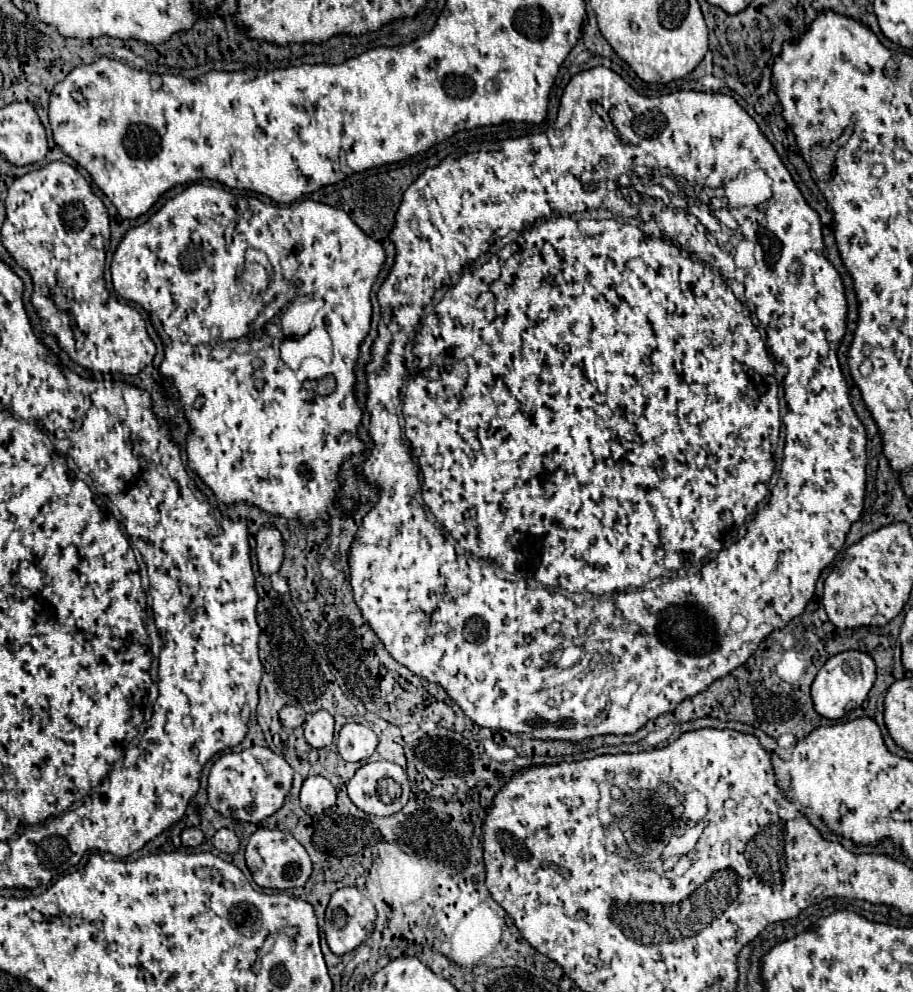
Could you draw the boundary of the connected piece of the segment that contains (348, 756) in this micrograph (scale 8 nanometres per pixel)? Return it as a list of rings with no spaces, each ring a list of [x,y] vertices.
[[[352,722],[342,726],[336,744],[338,744],[338,754],[346,762],[362,762],[376,752],[378,738],[370,726]]]

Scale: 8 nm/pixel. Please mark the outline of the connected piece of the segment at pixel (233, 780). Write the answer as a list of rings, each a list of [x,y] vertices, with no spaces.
[[[252,746],[242,752],[230,752],[220,756],[208,776],[208,802],[226,818],[242,822],[260,822],[272,816],[282,804],[292,786],[290,764],[268,748]]]

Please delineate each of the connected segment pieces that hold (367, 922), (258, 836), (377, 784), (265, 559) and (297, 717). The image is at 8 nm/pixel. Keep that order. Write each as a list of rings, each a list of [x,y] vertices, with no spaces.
[[[340,888],[326,908],[324,934],[330,950],[338,956],[354,950],[372,934],[376,922],[374,904],[358,888]]]
[[[264,828],[254,832],[246,846],[246,864],[252,872],[254,882],[262,888],[286,890],[294,886],[304,886],[312,874],[312,862],[304,846],[298,840],[294,840],[292,834],[286,834],[282,830]]]
[[[370,762],[358,768],[358,772],[348,782],[350,800],[364,812],[374,816],[392,816],[400,812],[410,796],[410,784],[406,772],[392,762]]]
[[[262,526],[256,534],[256,556],[258,556],[258,566],[262,574],[274,574],[278,572],[282,564],[282,552],[284,552],[284,542],[282,534],[270,526]]]
[[[284,706],[280,710],[280,722],[288,728],[298,728],[304,724],[304,712],[298,706]]]

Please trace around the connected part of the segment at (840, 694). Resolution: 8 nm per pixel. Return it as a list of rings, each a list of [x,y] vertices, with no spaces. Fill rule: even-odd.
[[[848,650],[828,658],[828,662],[820,668],[820,672],[812,682],[812,700],[816,712],[830,720],[846,716],[850,710],[858,708],[866,700],[870,688],[874,686],[874,680],[876,680],[876,664],[872,656],[866,652]]]

